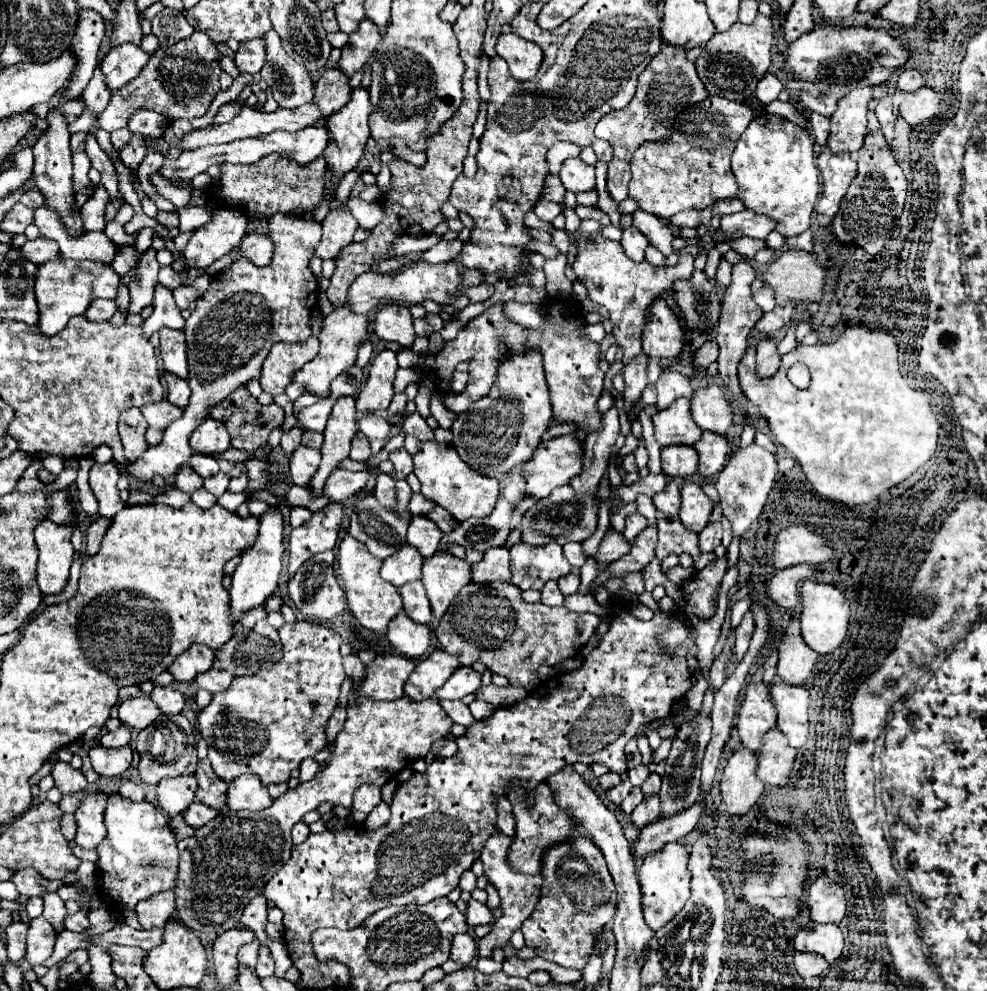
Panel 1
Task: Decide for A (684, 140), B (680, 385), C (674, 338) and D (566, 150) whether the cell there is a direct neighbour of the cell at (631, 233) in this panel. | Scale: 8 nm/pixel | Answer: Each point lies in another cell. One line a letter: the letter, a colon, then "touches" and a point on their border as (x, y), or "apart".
A: apart
B: apart
C: apart
D: apart

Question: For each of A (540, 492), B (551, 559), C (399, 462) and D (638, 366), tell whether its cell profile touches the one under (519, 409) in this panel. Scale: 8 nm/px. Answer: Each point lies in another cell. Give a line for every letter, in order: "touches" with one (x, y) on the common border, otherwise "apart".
A: touches (533, 453)
B: apart
C: apart
D: apart

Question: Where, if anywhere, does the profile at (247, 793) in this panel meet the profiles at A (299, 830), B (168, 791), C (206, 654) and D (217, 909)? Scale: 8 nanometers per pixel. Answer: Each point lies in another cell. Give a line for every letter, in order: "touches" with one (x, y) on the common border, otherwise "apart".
A: apart
B: apart
C: apart
D: touches (249, 810)

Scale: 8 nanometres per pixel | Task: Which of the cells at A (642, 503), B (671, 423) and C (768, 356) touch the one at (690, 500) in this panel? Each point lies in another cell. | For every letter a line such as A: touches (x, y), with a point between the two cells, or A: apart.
A: apart
B: apart
C: apart

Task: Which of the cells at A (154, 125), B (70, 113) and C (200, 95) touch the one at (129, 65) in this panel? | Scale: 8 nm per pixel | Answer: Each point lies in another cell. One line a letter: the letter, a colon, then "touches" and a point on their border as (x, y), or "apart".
A: apart
B: apart
C: touches (133, 78)

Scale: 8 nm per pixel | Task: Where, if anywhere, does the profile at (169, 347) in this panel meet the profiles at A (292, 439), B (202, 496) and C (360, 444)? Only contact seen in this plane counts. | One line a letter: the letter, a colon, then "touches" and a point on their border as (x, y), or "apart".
A: apart
B: apart
C: apart

